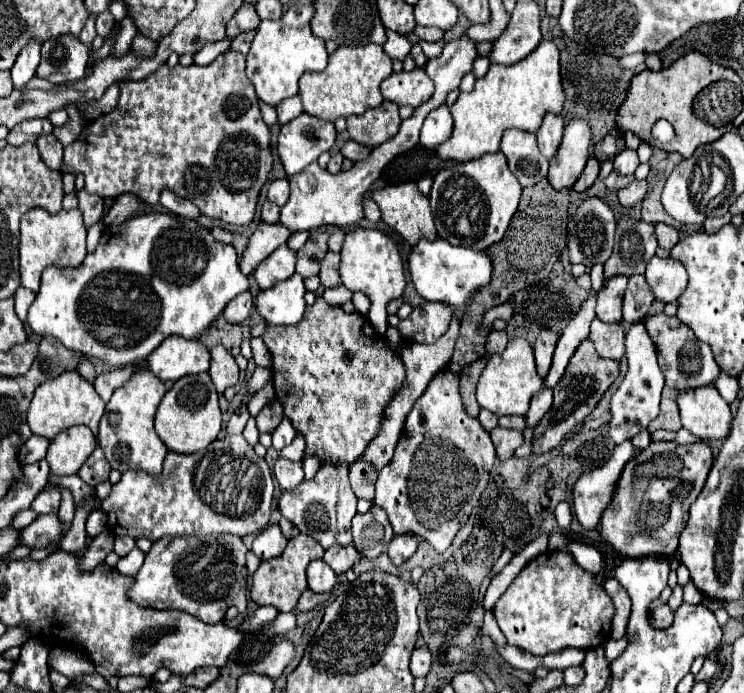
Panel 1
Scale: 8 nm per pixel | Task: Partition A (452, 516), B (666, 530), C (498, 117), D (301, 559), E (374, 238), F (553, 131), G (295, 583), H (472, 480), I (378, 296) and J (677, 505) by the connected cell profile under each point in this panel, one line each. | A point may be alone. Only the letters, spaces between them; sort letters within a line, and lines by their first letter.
A H
B J
C
D G
E I
F

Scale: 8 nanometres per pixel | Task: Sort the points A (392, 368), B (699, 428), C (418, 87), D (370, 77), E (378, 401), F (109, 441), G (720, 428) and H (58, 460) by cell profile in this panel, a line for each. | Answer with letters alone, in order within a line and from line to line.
A E
B G
C
D
F
H

